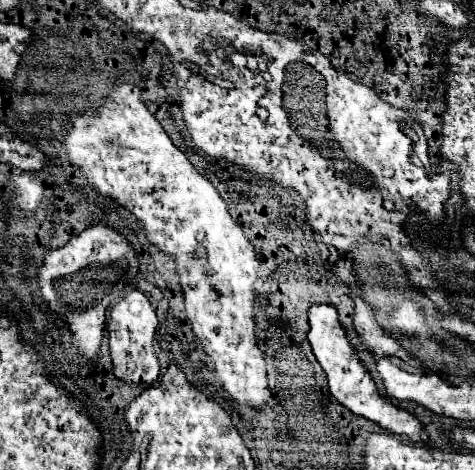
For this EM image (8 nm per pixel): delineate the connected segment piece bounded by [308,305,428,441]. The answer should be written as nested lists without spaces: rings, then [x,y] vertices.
[[[312,305],[308,309],[308,323],[310,323],[310,331],[308,331],[308,341],[312,345],[312,351],[318,359],[318,363],[322,365],[326,379],[328,379],[328,393],[342,403],[348,411],[352,411],[354,415],[362,415],[374,423],[378,423],[382,429],[386,429],[388,433],[396,433],[396,435],[404,435],[410,441],[426,441],[426,433],[422,433],[422,425],[418,423],[418,419],[414,419],[410,413],[406,413],[404,409],[394,407],[388,399],[384,399],[370,373],[364,369],[364,365],[360,363],[354,347],[348,343],[346,333],[338,321],[338,313],[332,305]]]

